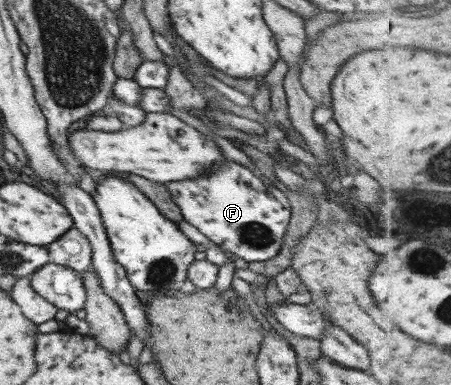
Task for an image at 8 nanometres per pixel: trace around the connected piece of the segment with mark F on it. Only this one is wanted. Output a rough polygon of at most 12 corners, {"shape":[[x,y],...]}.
{"shape":[[247,167],[165,184],[241,262],[282,247],[290,203]]}

